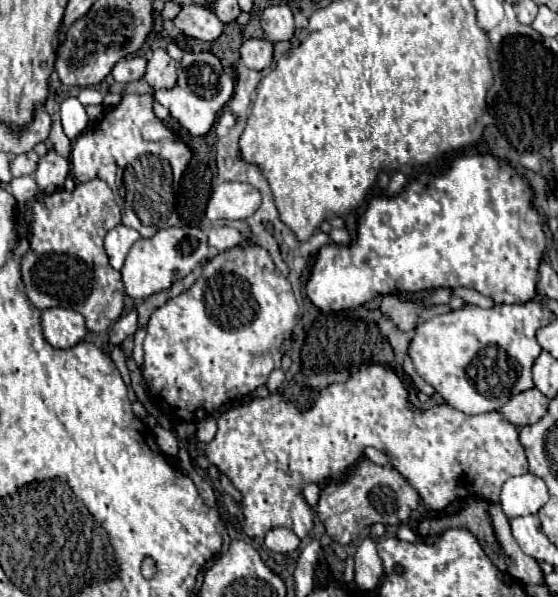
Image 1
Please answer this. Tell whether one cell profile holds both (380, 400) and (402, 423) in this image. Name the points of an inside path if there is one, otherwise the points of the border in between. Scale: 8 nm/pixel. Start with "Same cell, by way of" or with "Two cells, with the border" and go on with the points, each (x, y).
Same cell, by way of (390, 416)

